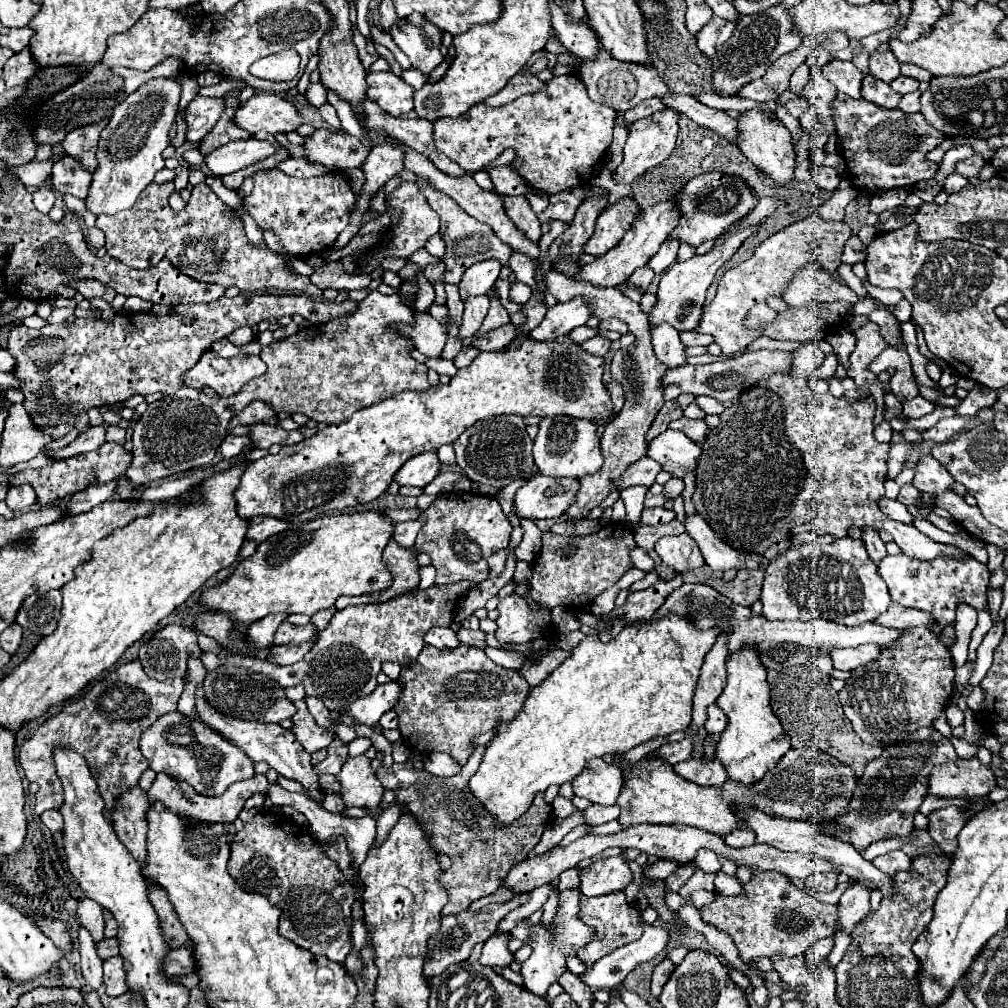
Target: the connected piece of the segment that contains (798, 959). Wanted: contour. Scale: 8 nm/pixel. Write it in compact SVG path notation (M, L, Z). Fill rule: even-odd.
M799 954L795 958L771 958L773 968L779 972L781 980L791 986L805 986L809 982L809 970L805 966L805 956Z

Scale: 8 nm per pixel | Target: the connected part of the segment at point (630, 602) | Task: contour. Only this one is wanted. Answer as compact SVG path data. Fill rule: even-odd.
M675 576L671 582L663 582L659 580L657 584L653 584L647 590L641 592L631 592L627 596L627 602L619 608L613 608L613 612L609 614L611 622L613 620L621 620L623 624L635 624L641 620L649 620L665 602L665 598L683 584L683 576Z

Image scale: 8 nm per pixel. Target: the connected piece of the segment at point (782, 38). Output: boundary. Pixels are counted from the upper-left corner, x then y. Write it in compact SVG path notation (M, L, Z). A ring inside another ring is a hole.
M777 4L771 6L769 10L761 12L761 14L749 14L749 16L741 16L733 36L729 38L729 42L725 42L723 46L719 46L713 62L713 88L719 96L735 96L739 94L739 90L761 78L767 70L767 66L771 66L779 56L795 50L801 42L801 36L795 34L795 30L791 30L791 18L787 14L787 8Z

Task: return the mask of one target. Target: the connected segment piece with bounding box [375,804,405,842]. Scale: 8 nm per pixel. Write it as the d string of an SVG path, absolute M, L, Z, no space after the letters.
M391 804L379 818L377 818L377 842L383 842L383 838L387 836L387 832L397 824L397 818L401 816L405 808L399 804Z

